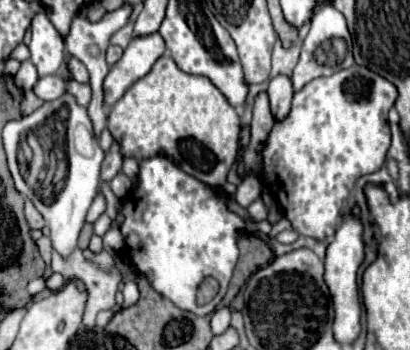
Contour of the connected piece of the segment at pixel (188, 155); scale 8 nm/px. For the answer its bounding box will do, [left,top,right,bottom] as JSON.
[108,55,240,187]

